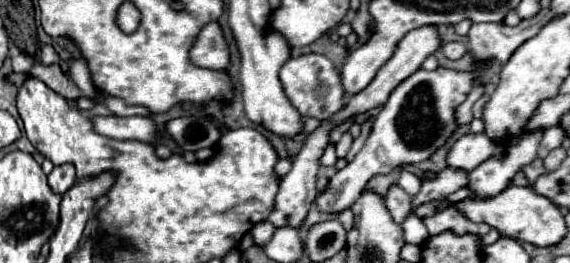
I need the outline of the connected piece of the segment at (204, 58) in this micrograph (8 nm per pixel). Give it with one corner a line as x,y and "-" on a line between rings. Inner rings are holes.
216,21
208,23
202,29
202,33
198,35
198,41
194,43
194,47
190,51
190,59
198,67
216,69
216,71
226,71
228,69
230,51
228,51
228,43
224,39
222,27

